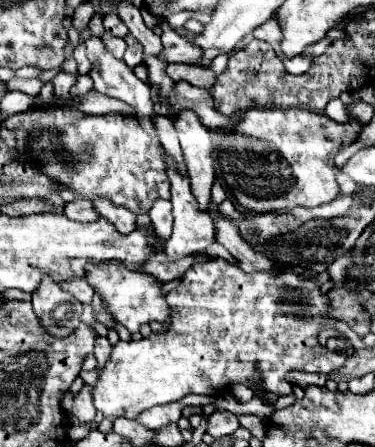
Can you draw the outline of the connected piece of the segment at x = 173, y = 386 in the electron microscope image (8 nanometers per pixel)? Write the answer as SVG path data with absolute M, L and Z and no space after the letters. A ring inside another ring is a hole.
M216 259L216 261L208 261L204 265L196 265L192 267L192 271L186 271L186 275L182 277L180 285L176 289L172 289L168 293L168 303L172 303L172 307L176 307L176 315L170 319L170 327L166 333L152 333L150 337L142 337L138 341L118 341L118 345L112 349L112 359L108 361L108 367L104 371L98 371L100 373L100 381L94 385L94 391L92 391L92 397L94 397L94 407L98 411L104 413L104 417L108 417L110 421L114 421L116 417L128 417L128 419L136 419L142 411L154 407L154 405L162 405L162 403L172 403L172 401L180 401L184 399L186 395L190 393L196 393L196 395L208 395L208 397L214 397L216 393L224 393L228 387L236 385L236 383L242 383L254 391L268 391L268 393L274 393L274 395L292 395L292 383L286 379L286 375L290 371L308 371L308 373L332 373L340 367L344 367L346 363L346 351L330 351L326 347L322 347L318 343L318 335L328 329L328 327L334 327L336 323L340 323L338 319L332 319L328 317L326 313L330 311L328 307L328 293L322 293L320 291L320 285L318 281L312 277L312 279L302 279L300 275L296 275L288 265L282 265L282 263L276 263L280 265L278 271L258 271L258 273L244 273L240 267L234 267L234 265L228 265L224 259ZM254 375L260 375L260 385L256 385L252 381Z

